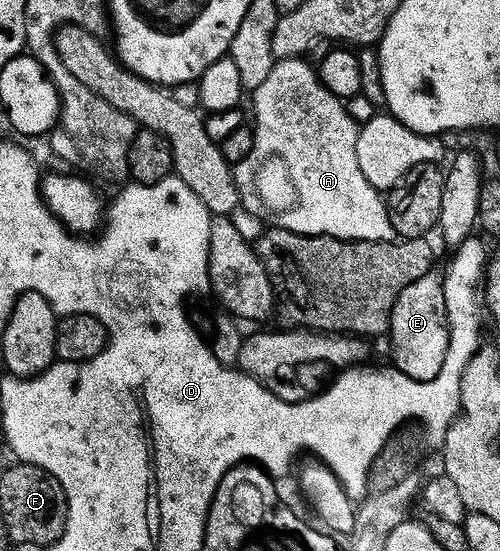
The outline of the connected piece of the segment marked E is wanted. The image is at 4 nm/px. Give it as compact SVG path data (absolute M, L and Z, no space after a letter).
M439 270L427 271L418 281L406 285L394 301L392 316L388 322L387 338L392 338L391 366L414 377L414 381L430 381L438 377L442 361L450 358L448 349L448 310L444 296L444 275Z

